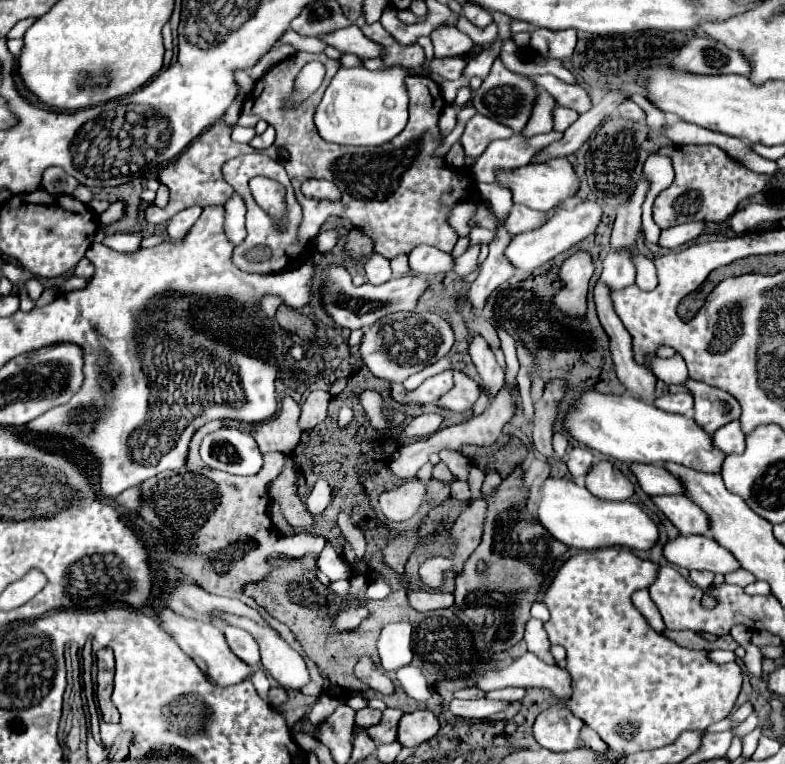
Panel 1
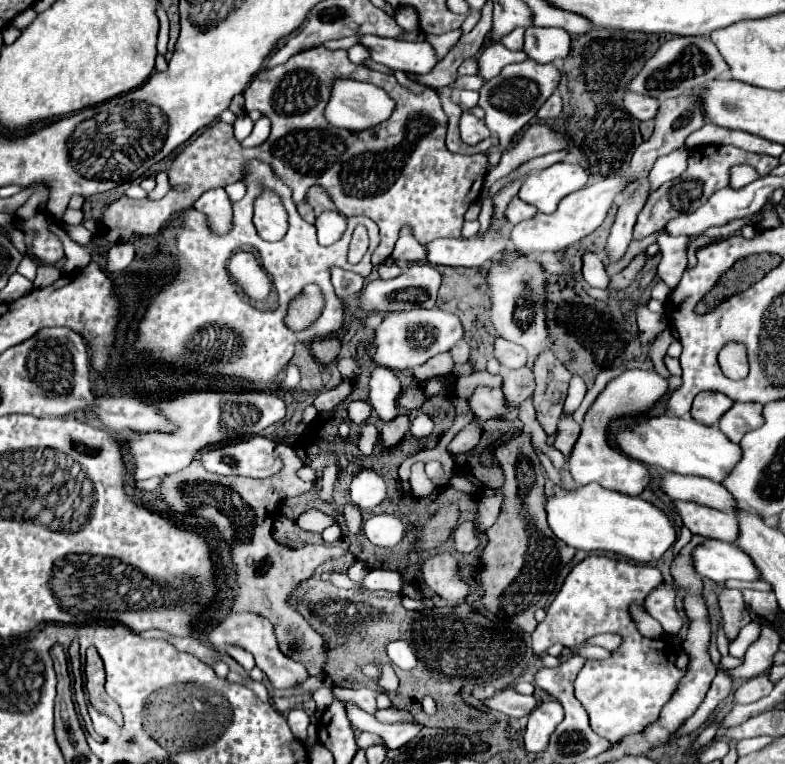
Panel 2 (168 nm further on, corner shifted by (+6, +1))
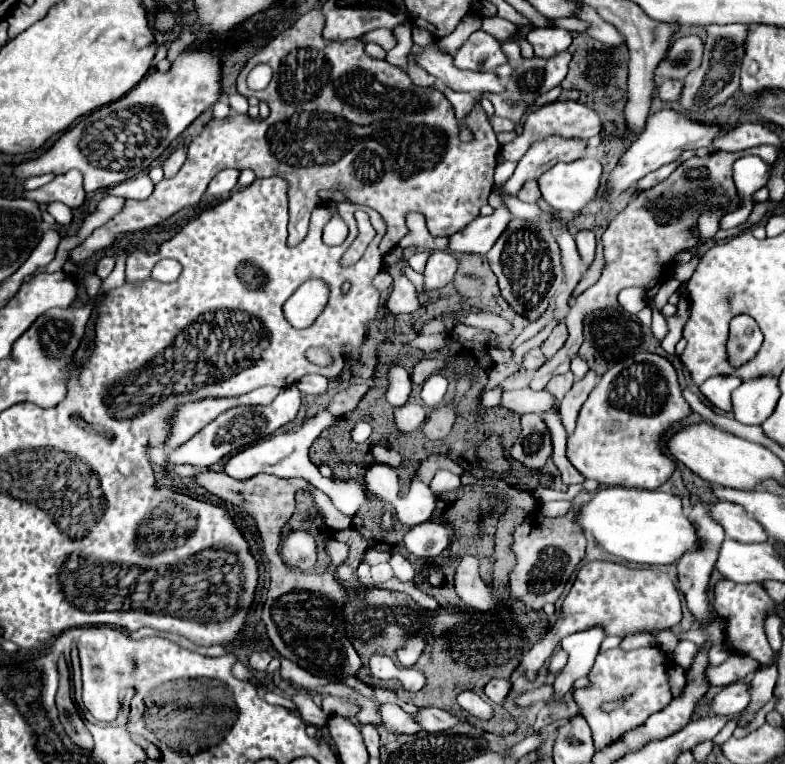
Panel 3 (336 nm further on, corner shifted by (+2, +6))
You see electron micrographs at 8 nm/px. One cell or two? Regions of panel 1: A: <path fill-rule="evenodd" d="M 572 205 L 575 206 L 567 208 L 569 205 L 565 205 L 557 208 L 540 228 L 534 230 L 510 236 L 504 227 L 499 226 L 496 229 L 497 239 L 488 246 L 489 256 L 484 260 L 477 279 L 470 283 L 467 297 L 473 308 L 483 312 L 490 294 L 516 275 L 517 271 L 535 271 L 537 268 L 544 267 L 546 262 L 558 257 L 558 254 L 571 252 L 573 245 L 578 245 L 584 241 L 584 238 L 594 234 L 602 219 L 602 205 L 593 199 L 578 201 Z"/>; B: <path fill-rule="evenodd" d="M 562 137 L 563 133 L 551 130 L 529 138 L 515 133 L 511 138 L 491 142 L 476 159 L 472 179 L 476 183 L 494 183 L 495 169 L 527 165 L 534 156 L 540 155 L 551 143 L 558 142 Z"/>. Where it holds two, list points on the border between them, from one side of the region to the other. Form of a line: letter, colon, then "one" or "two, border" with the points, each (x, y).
A: two, border (511, 236), (504, 248), (503, 254), (516, 271)
B: one

